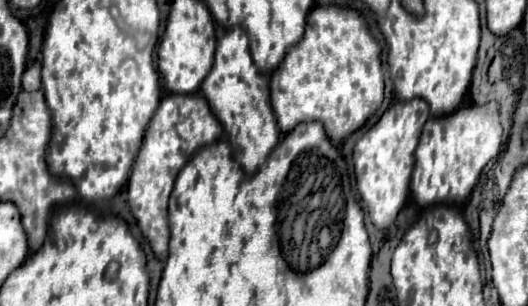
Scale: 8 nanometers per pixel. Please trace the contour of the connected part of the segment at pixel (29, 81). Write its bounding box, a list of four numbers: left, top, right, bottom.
[22,61,42,93]

